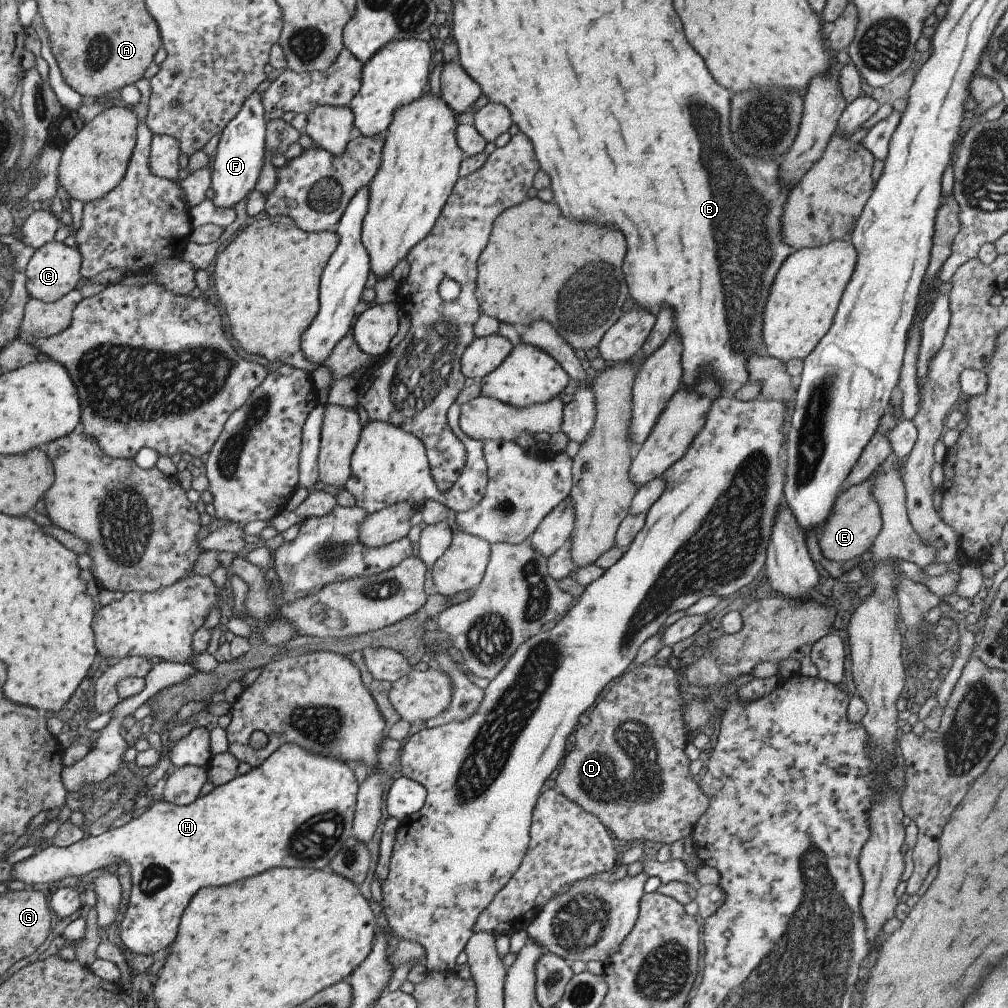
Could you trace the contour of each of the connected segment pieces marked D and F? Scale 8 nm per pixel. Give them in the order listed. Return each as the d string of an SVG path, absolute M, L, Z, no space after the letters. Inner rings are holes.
M659 666L631 667L601 694L593 704L589 722L575 728L573 750L562 758L555 783L561 795L595 816L621 842L673 842L690 836L699 816L706 812L709 798L703 794L697 779L689 773L689 758L685 756L687 734L682 713L685 708L679 698L681 683L671 668Z
M251 92L251 94L243 100L241 108L237 110L233 118L225 124L219 136L217 152L215 153L215 157L211 159L210 170L210 188L213 190L213 198L215 198L215 200L213 200L213 206L215 206L215 208L233 208L245 194L251 191L253 186L255 186L255 182L257 182L263 161L266 160L266 158L263 157L265 146L265 108L263 108L261 98L263 98L263 92Z

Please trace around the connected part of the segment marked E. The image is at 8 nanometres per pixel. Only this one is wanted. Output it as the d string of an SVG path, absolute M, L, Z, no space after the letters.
M865 478L859 484L853 484L839 494L839 498L835 502L835 512L831 512L831 518L827 520L827 524L823 524L819 536L816 536L819 552L825 560L845 563L847 560L857 558L871 548L873 540L881 532L879 504L875 502L875 498L871 494L873 480L875 478Z

